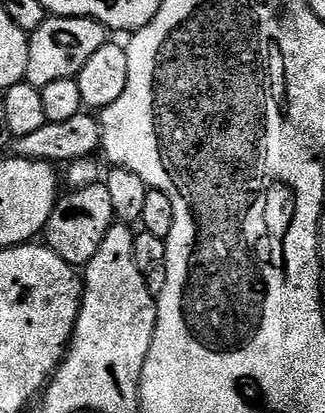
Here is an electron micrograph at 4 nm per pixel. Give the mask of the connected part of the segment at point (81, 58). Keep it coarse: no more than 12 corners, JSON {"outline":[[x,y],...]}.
{"outline":[[46,17],[29,34],[27,81],[78,72],[110,41],[93,18]]}

